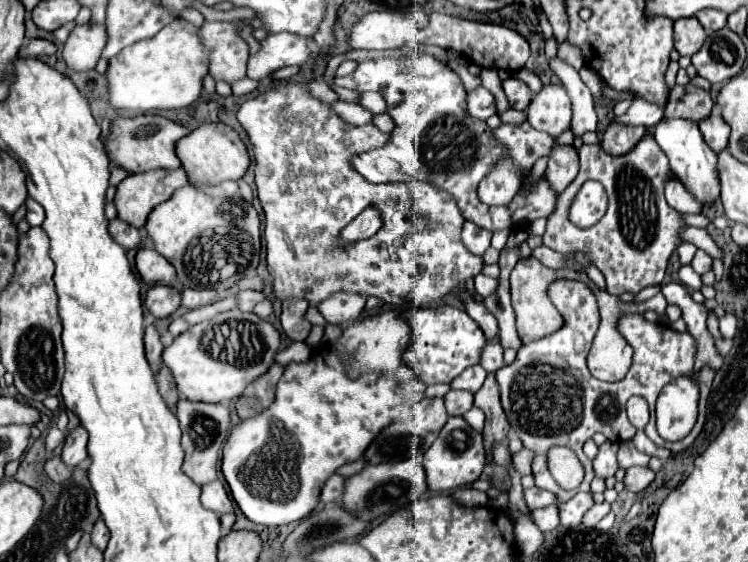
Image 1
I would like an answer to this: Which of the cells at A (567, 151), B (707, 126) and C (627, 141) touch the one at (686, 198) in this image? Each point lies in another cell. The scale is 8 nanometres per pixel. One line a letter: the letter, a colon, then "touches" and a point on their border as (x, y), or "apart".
A: apart
B: apart
C: apart

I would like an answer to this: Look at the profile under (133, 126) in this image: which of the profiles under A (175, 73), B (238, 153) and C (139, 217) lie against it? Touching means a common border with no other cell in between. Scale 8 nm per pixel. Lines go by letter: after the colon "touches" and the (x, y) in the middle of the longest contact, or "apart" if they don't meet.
A: touches (140, 113)
B: touches (175, 148)
C: touches (154, 169)

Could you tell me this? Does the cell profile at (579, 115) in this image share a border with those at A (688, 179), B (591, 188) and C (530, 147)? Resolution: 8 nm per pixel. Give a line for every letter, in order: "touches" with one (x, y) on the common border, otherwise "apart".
A: apart
B: apart
C: apart

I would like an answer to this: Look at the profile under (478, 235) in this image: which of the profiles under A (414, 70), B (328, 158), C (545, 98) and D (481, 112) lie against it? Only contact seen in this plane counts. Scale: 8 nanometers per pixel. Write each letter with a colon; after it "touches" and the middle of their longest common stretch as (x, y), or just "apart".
A: touches (479, 226)
B: touches (464, 244)
C: apart
D: apart

